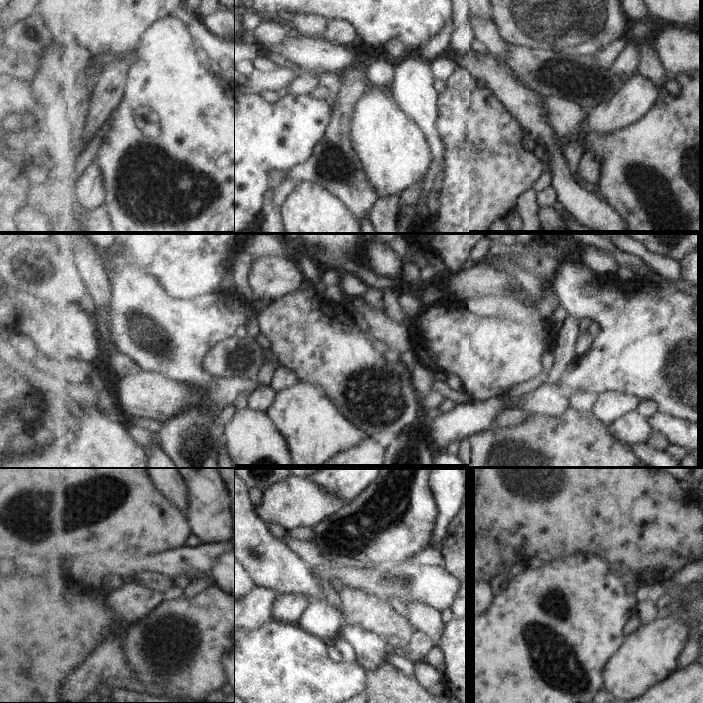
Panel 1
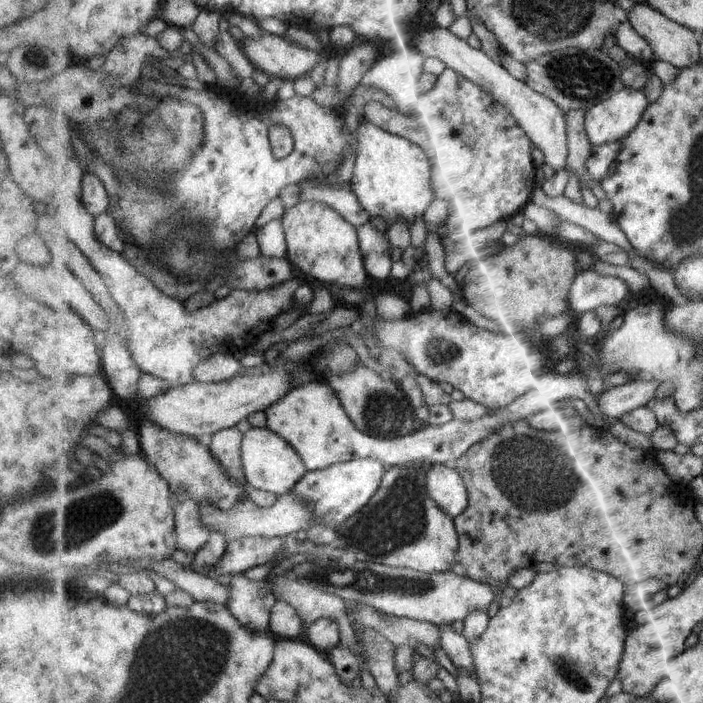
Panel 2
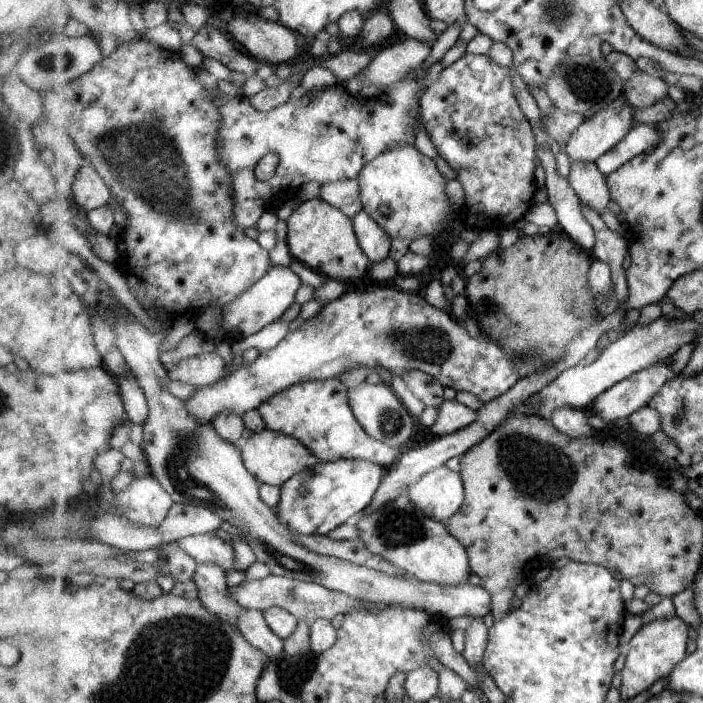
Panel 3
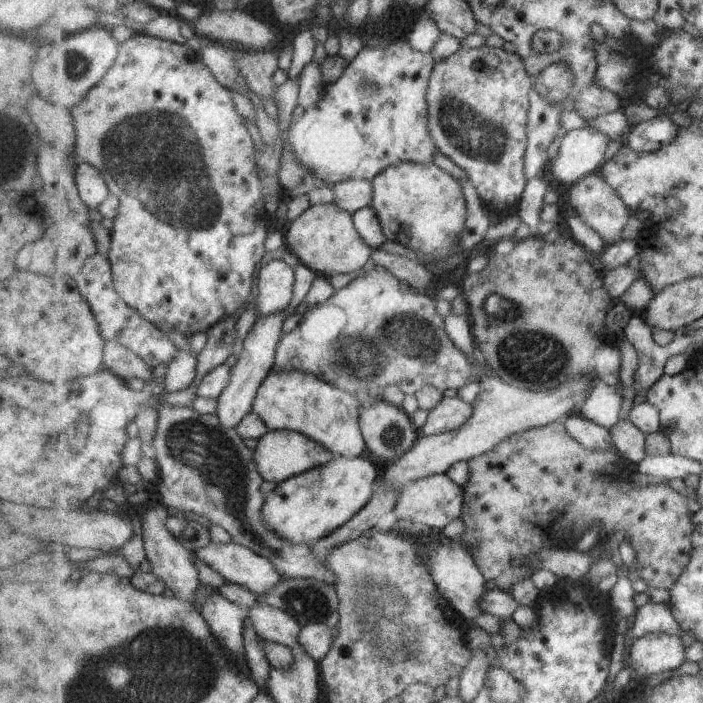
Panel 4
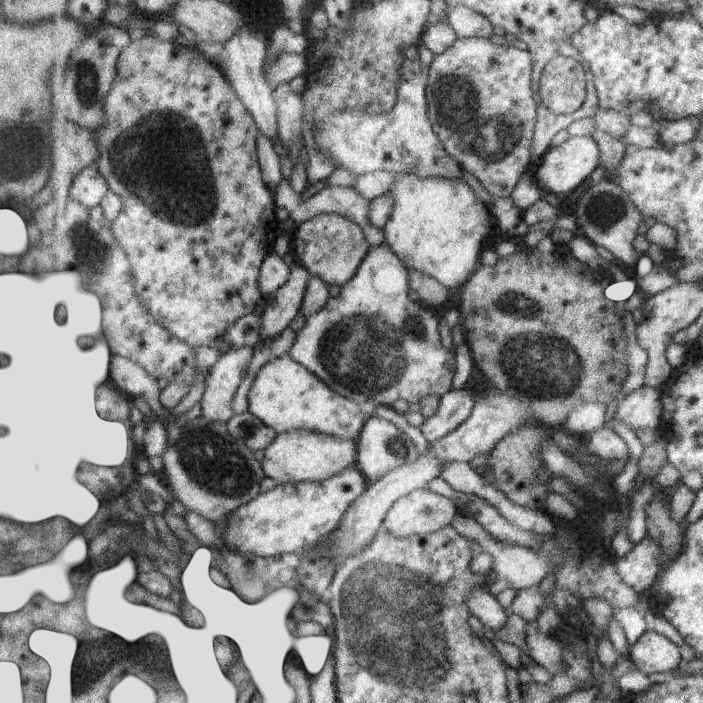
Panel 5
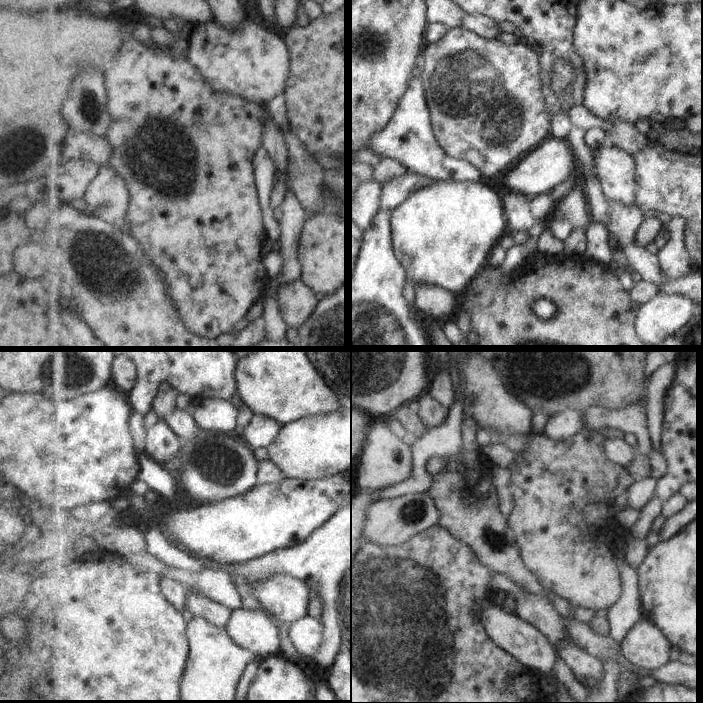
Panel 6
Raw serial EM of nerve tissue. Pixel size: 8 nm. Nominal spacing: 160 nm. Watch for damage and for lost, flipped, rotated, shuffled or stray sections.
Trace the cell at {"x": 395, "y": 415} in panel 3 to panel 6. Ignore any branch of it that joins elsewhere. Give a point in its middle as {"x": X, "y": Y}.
{"x": 385, "y": 460}

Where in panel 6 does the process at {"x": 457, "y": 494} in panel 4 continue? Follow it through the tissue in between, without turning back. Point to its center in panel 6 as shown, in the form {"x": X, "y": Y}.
{"x": 390, "y": 522}

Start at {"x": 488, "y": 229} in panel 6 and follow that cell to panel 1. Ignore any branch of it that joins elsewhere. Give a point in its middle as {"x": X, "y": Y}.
{"x": 394, "y": 149}

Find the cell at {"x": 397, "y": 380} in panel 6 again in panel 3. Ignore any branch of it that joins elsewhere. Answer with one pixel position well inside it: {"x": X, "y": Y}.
{"x": 377, "y": 328}

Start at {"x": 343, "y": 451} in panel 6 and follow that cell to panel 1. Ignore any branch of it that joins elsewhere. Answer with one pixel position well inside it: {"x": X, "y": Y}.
{"x": 258, "y": 448}

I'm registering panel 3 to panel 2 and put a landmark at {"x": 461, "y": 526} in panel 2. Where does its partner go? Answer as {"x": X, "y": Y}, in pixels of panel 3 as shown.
{"x": 460, "y": 523}

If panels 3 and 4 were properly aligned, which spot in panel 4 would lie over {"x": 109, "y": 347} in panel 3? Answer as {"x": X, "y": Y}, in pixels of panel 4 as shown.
{"x": 109, "y": 347}

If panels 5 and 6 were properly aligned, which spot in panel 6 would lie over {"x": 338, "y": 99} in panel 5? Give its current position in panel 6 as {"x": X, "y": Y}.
{"x": 330, "y": 93}

